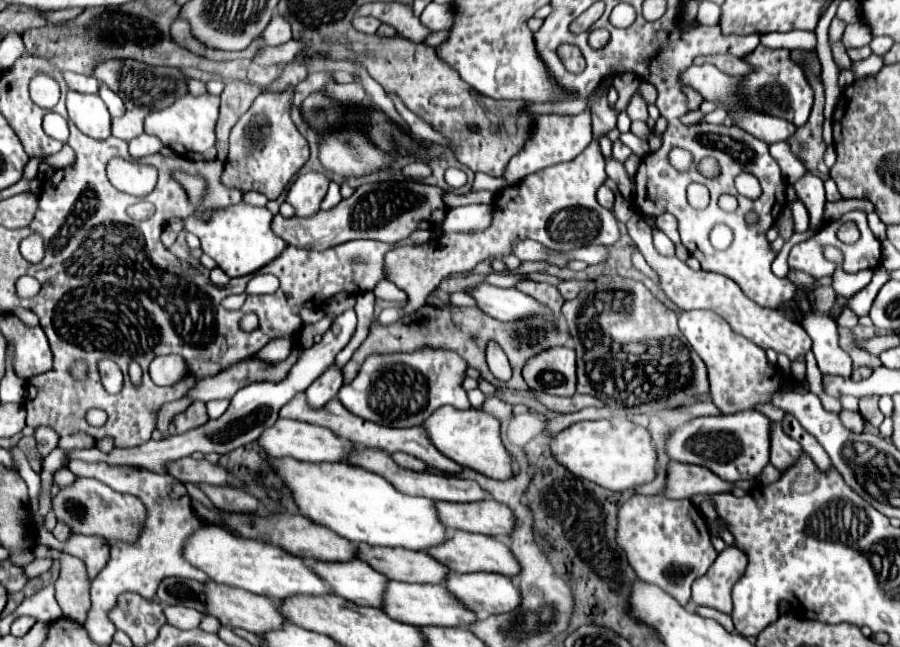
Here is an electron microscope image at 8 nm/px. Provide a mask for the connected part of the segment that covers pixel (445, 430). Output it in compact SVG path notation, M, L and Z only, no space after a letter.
M439 407L427 421L425 431L429 431L429 439L433 445L455 463L481 471L491 479L509 479L511 477L511 455L501 443L499 437L499 419L489 415L483 409L467 409L459 411L455 407Z

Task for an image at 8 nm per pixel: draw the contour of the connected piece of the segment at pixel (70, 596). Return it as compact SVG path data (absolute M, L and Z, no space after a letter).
M41 544L34 545L33 554L36 558L59 561L60 573L59 579L55 581L55 599L65 617L83 623L91 606L90 584L83 561Z

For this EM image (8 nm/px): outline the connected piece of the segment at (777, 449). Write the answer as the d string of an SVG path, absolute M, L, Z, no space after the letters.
M773 423L773 435L771 435L771 463L783 471L787 469L789 465L795 463L795 459L799 457L801 453L801 445L791 439L789 435L783 433L781 429L781 423Z

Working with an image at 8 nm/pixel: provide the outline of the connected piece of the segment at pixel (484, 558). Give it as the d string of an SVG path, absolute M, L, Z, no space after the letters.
M453 531L447 543L441 543L441 547L431 547L429 555L437 557L439 563L445 563L449 571L455 571L455 573L491 571L491 573L501 573L507 577L513 577L519 573L519 563L503 541L495 537L487 537L487 535L471 535L467 531Z

